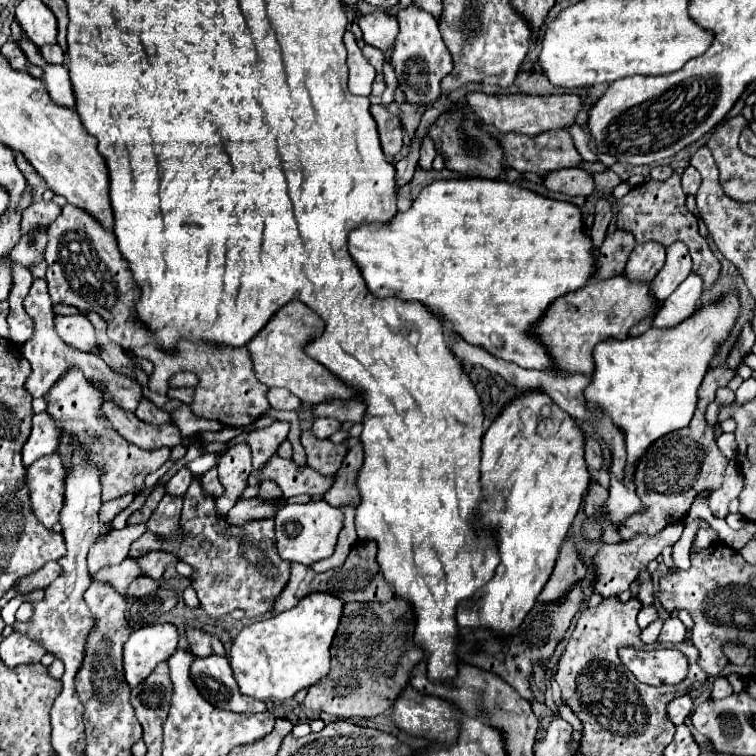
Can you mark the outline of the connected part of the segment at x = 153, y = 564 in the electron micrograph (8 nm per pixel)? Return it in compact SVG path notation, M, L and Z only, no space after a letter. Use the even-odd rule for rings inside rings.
M150 551L150 553L142 555L142 557L138 557L138 563L144 569L144 575L148 575L148 577L152 577L156 581L162 579L164 569L168 565L176 563L176 561L178 559L174 555L170 555L170 553L166 553L166 551Z

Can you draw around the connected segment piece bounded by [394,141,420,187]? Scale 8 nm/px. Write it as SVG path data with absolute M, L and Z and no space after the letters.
M412 141L412 153L394 165L394 167L396 167L396 183L398 183L398 187L406 185L406 183L412 179L414 171L416 171L416 161L418 161L418 143L420 143L420 141Z

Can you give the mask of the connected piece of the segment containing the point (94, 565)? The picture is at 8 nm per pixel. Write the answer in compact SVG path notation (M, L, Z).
M126 525L120 531L104 531L98 543L88 551L88 571L94 575L98 569L108 565L118 565L128 557L132 541L136 541L146 531L146 525Z

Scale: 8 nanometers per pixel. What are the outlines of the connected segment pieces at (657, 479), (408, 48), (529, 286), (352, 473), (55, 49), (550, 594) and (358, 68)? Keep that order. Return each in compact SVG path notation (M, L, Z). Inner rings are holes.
M728 365L710 367L706 377L702 379L702 387L698 389L698 407L688 427L680 431L672 431L664 435L662 439L654 441L648 451L638 461L634 481L636 481L636 493L646 505L646 511L640 515L634 515L626 521L626 525L620 529L620 535L624 541L634 539L634 535L658 535L668 523L678 523L688 513L694 497L704 489L718 489L724 479L724 469L728 465L728 459L720 453L714 429L706 423L704 411L708 403L714 399L716 389L726 387L728 381L738 373L738 369L730 369Z
M416 3L402 7L396 19L398 19L400 31L396 35L394 53L392 53L390 63L396 69L400 89L404 91L408 103L434 105L442 93L440 79L452 71L452 57L438 31L438 21L428 11L422 11L422 7L418 7Z
M474 177L474 179L448 179L448 181L434 181L430 185L426 185L420 195L412 201L408 211L398 211L396 217L388 223L372 223L372 225L362 225L354 231L350 231L348 235L348 251L354 259L354 263L358 265L358 269L362 271L370 291L378 297L400 297L402 301L418 301L422 305L426 305L426 309L430 309L432 313L438 313L438 317L450 325L450 329L462 337L466 343L474 343L478 347L484 347L486 351L490 351L492 355L504 359L504 361L512 361L520 367L528 367L528 369L556 369L554 363L550 361L550 355L544 351L544 347L530 337L528 329L544 315L546 307L570 293L576 291L578 287L582 287L596 265L596 257L592 253L592 243L590 243L590 235L588 231L584 231L582 227L582 213L574 203L566 203L566 201L554 201L548 197L542 197L538 193L532 193L530 189L524 189L520 185L502 181L502 179L482 179L482 177Z
M354 445L342 467L336 473L336 481L334 481L334 489L330 493L324 495L324 499L328 503L348 503L348 499L352 501L352 505L358 505L358 487L356 487L356 475L358 475L358 467L362 467L362 459L364 459L364 451L362 445Z
M58 43L48 45L48 47L42 47L42 49L40 49L40 55L42 55L42 59L46 59L46 63L50 63L50 65L62 65L62 63L64 63L64 51L60 49Z
M564 541L560 547L560 555L556 561L556 567L552 571L552 577L544 585L542 593L538 595L540 603L554 603L554 599L562 599L574 583L582 581L586 575L586 565L582 563L582 557L576 553L572 541Z
M350 31L344 33L344 45L348 49L348 59L346 65L350 69L350 81L348 81L348 89L354 95L370 95L372 89L372 81L376 77L374 67L364 59L360 47L354 41L354 35Z

